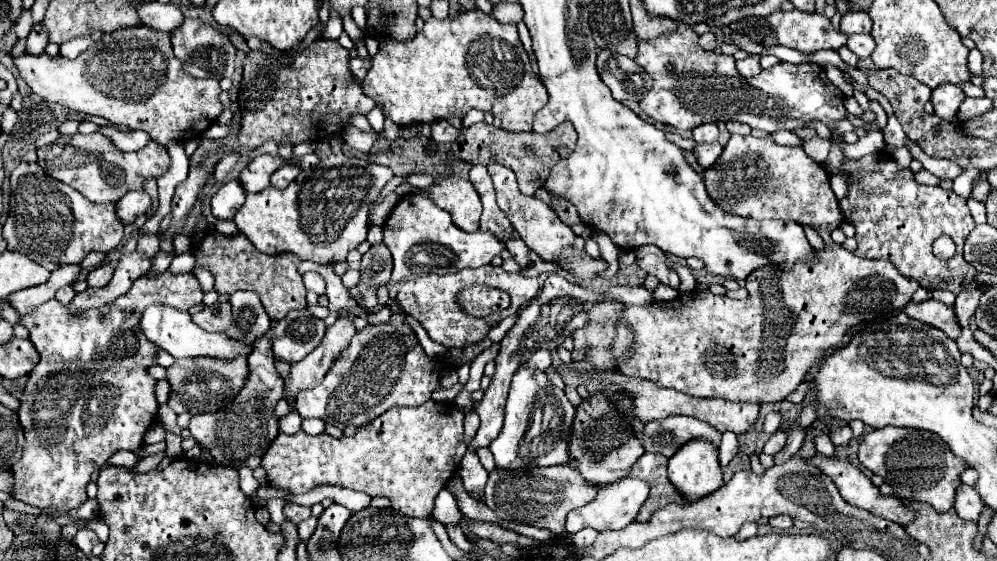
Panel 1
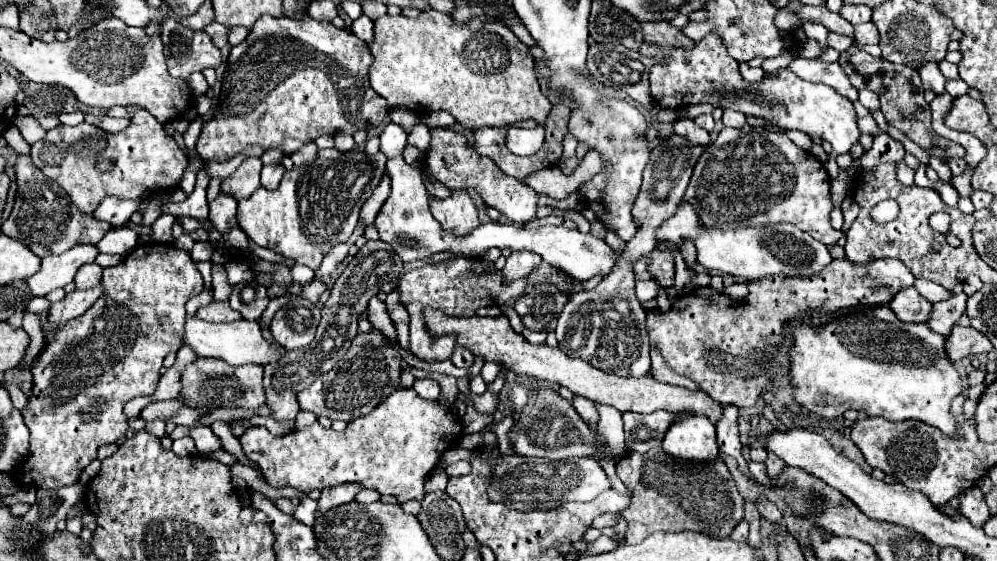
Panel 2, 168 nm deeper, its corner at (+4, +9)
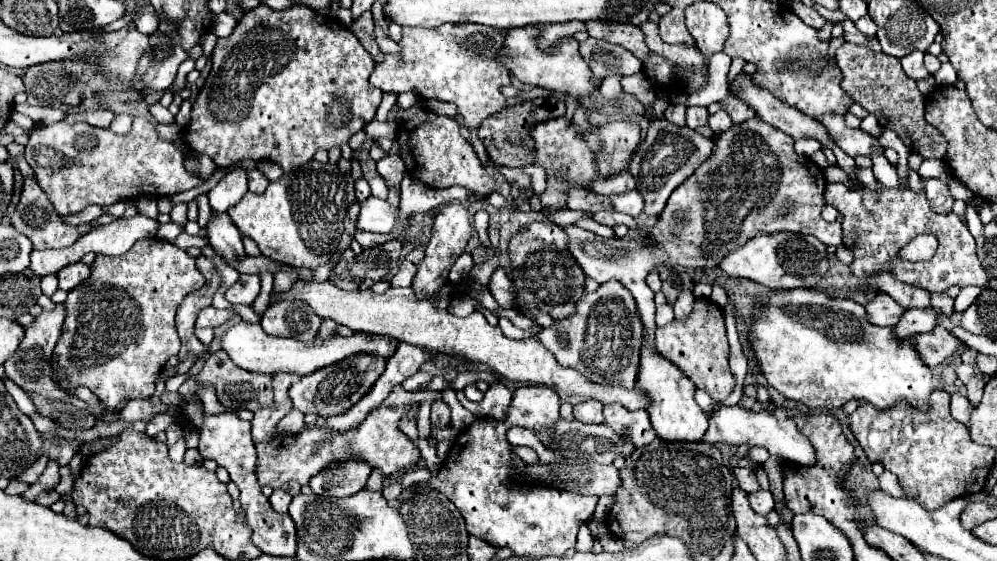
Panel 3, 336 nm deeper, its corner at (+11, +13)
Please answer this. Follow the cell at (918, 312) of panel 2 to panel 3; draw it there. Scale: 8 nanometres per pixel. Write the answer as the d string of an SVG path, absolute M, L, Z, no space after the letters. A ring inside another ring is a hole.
M883 292L877 294L865 308L869 308L869 322L875 322L877 326L895 326L905 312L899 302Z

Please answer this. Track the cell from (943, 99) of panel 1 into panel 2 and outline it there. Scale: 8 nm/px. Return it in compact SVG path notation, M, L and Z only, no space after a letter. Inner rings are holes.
M928 62L928 66L918 68L918 74L920 74L920 78L922 78L924 90L932 90L934 94L942 94L942 92L944 92L946 78L944 78L942 72L938 70L938 64Z

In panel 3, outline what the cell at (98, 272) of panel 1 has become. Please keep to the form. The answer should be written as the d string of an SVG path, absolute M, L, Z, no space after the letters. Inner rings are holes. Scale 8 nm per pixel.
M75 262L75 264L69 264L65 266L63 270L59 270L57 278L59 278L59 288L63 290L73 290L75 286L79 286L81 282L85 282L91 274L91 268L83 262Z

